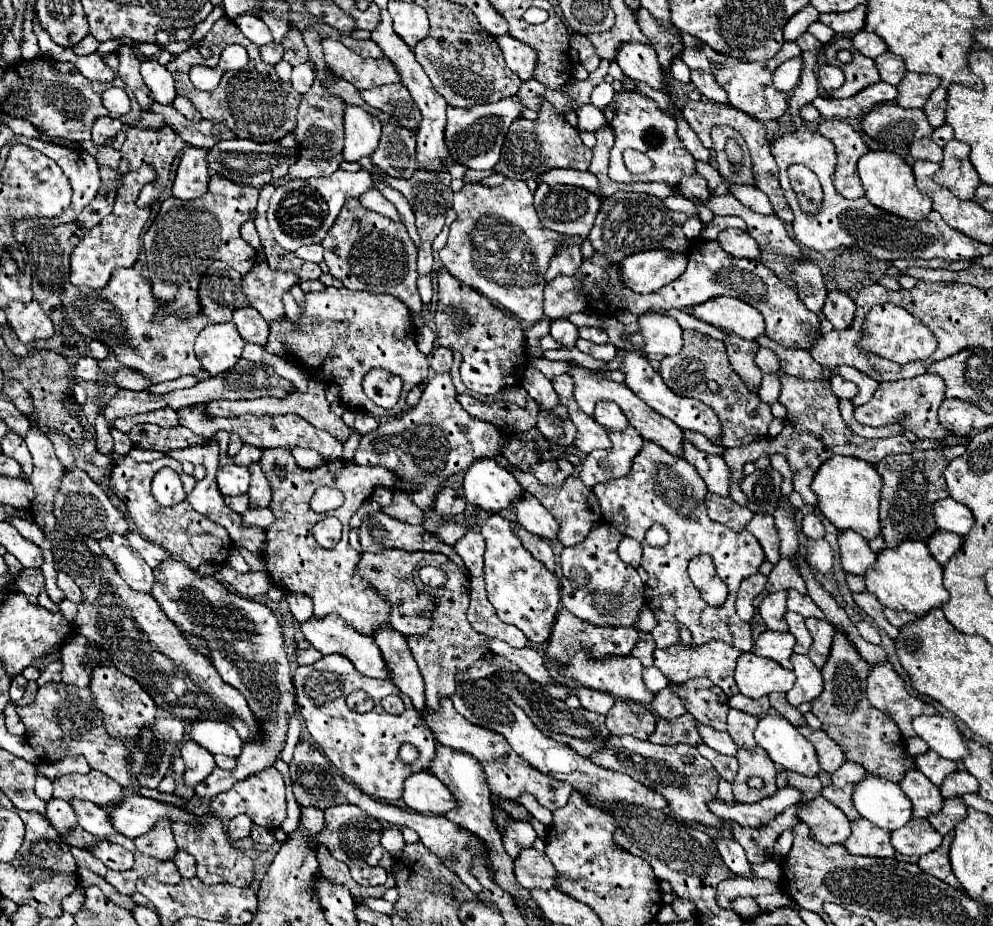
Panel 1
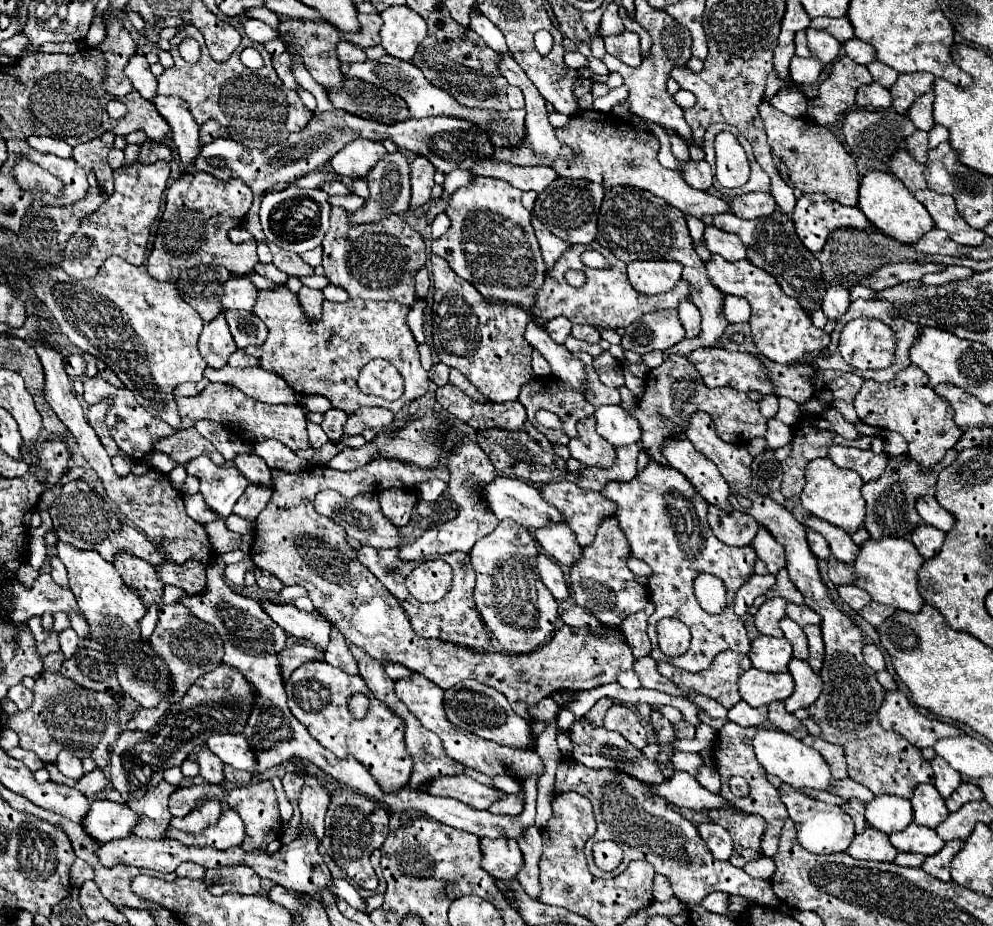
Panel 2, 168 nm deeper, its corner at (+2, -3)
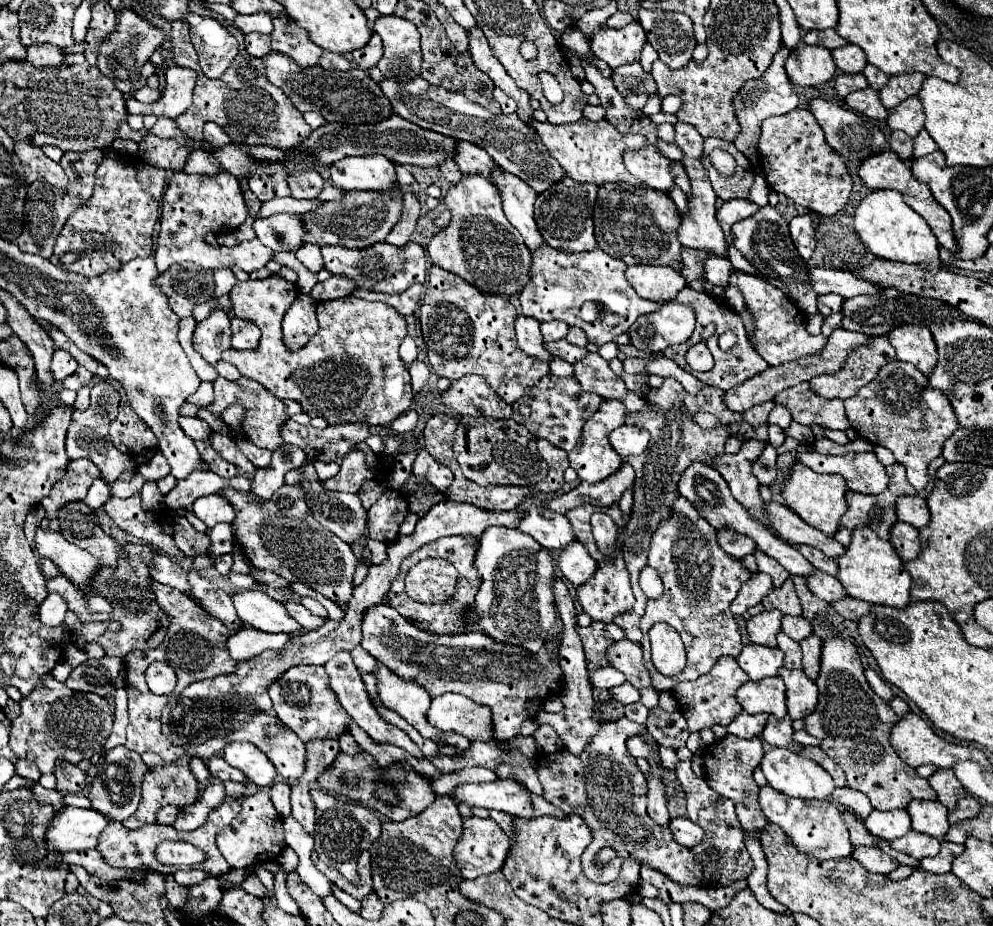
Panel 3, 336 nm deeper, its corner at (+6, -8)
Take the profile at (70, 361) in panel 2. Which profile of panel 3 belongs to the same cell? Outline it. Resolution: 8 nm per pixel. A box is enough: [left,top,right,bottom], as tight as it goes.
[50,349,78,381]

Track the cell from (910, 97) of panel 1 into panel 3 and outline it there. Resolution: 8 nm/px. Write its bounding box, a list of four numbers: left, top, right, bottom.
[880,73,924,109]

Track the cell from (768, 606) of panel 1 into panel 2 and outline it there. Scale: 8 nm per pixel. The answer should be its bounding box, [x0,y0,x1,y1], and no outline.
[754,598,786,636]

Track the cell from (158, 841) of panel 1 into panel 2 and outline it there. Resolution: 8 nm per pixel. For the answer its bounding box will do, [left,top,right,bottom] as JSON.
[128,780,178,840]

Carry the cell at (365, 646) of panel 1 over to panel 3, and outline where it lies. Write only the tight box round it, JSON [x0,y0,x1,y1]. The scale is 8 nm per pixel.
[232,591,302,635]

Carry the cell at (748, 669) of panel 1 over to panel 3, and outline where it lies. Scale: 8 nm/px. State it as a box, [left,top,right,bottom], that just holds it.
[736,677,786,717]

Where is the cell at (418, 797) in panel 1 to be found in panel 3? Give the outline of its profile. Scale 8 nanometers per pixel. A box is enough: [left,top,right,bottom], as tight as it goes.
[450,779,532,819]

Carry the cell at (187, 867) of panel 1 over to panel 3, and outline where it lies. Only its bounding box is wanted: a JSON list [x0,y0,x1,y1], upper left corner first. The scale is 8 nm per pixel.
[174,869,206,887]

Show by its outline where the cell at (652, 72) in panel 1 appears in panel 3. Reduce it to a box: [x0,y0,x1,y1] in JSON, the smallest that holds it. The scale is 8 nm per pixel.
[590,23,646,69]

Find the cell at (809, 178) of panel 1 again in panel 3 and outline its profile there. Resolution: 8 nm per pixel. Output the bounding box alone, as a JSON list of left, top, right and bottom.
[760,109,852,215]

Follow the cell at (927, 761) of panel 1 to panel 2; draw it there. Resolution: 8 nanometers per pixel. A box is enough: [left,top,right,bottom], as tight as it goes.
[930,756,962,798]

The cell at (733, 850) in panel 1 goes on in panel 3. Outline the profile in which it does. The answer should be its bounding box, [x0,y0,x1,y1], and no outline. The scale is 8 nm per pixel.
[670,817,706,847]

